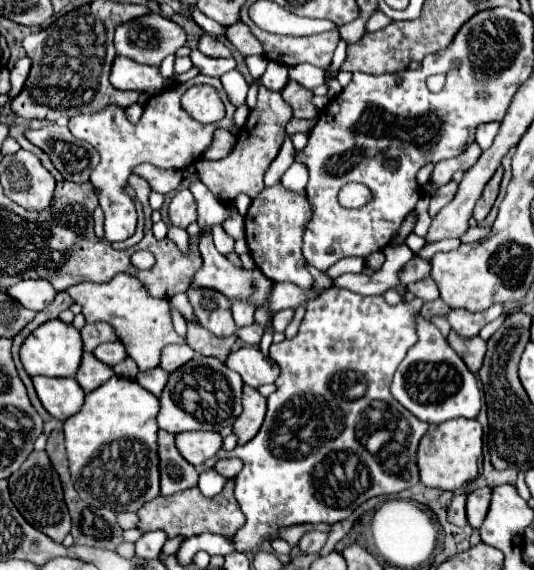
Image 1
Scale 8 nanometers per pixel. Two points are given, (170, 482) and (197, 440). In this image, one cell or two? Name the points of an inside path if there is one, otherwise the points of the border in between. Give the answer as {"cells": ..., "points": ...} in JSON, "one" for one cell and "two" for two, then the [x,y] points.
{"cells":"two","points":[[175,435],[175,443],[179,453],[191,465],[199,469]]}

